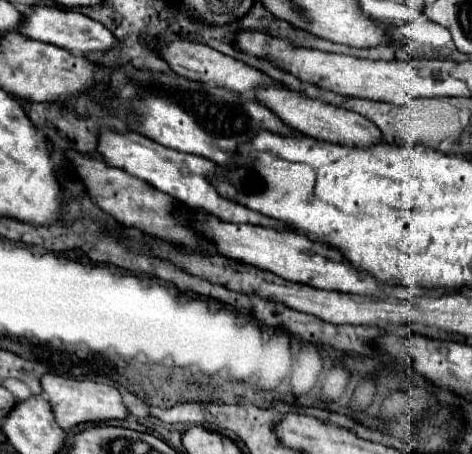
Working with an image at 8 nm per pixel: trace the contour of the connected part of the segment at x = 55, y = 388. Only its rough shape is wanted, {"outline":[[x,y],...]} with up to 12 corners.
{"outline":[[40,378],[64,430],[82,422],[126,418],[114,386]]}

